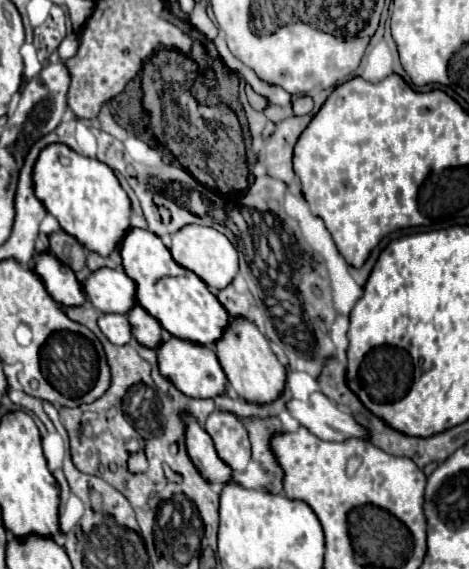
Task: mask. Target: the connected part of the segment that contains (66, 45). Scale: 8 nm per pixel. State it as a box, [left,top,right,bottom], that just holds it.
[57,33,79,61]

